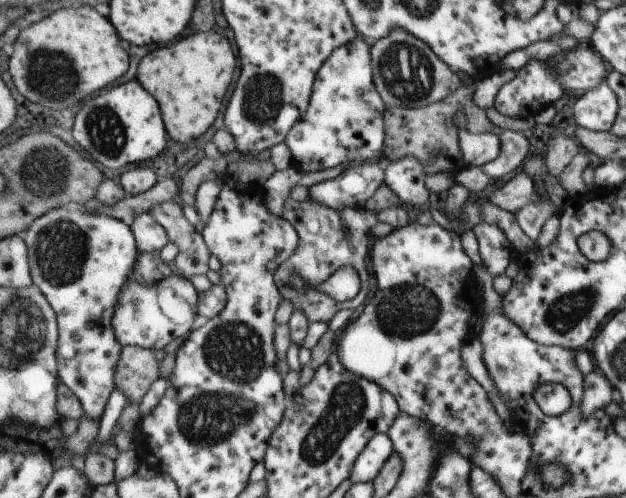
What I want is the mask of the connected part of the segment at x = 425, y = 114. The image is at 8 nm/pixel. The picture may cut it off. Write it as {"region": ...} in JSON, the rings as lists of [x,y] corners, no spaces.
{"region":[[[459,86],[456,91],[440,99],[419,108],[385,107],[384,115],[384,156],[386,161],[396,161],[405,158],[406,155],[416,157],[421,161],[426,174],[437,174],[442,171],[455,173],[464,163],[458,148],[458,129],[452,123],[452,117],[456,113],[462,113],[466,117],[465,128],[468,133],[481,134],[492,131],[490,121],[486,119],[484,110],[473,102],[472,87]]]}

